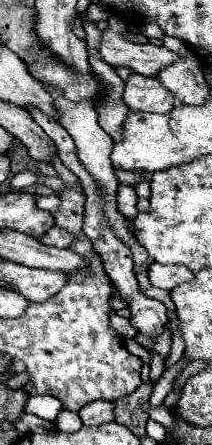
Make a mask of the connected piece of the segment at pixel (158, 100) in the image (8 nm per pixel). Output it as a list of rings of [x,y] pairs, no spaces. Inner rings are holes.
[[[132,73],[126,81],[124,103],[132,111],[150,111],[150,113],[170,113],[176,107],[176,99],[156,77],[144,77]]]

